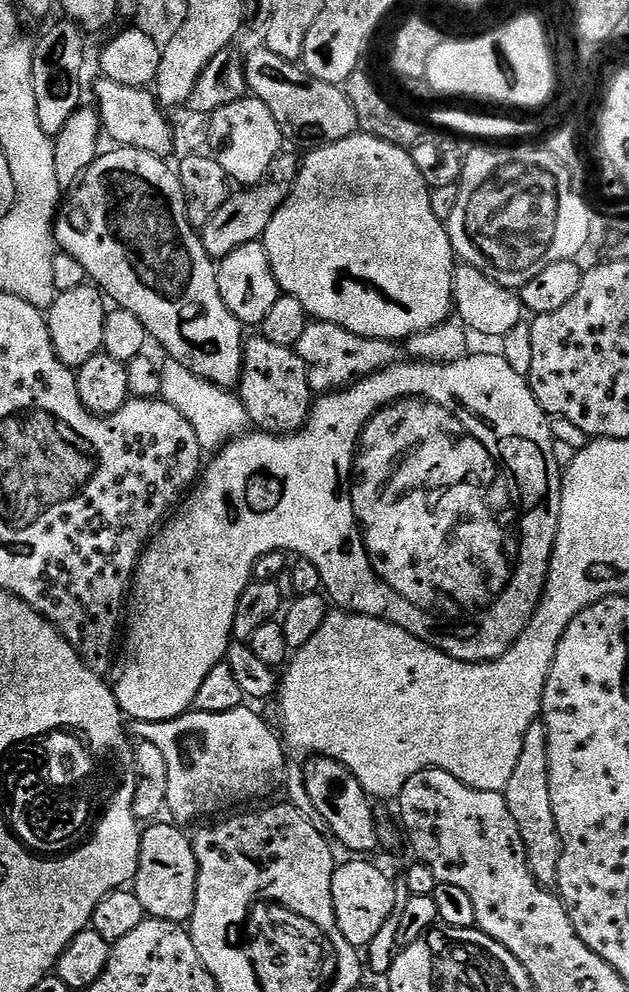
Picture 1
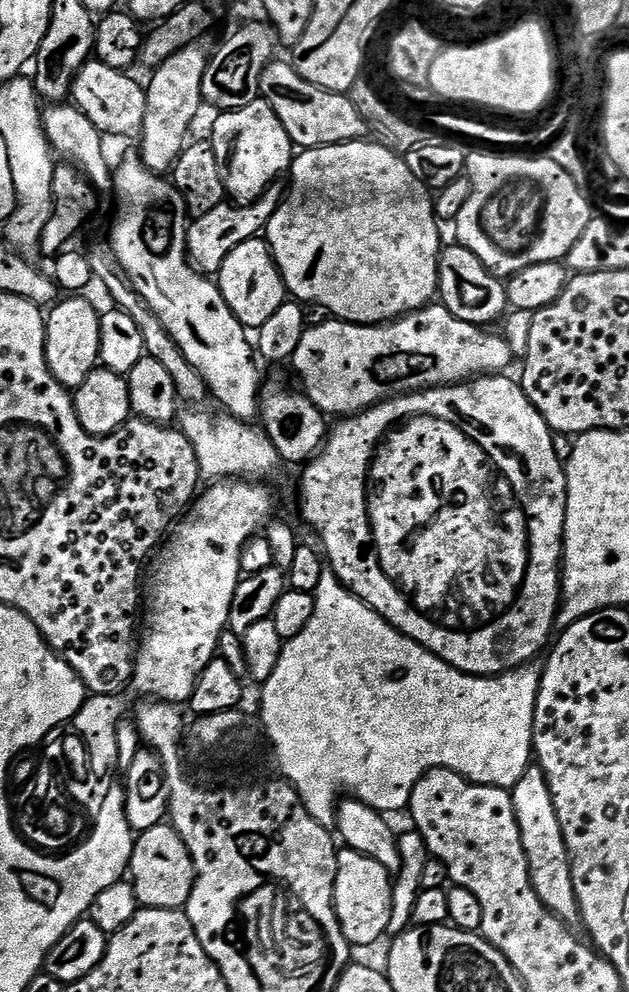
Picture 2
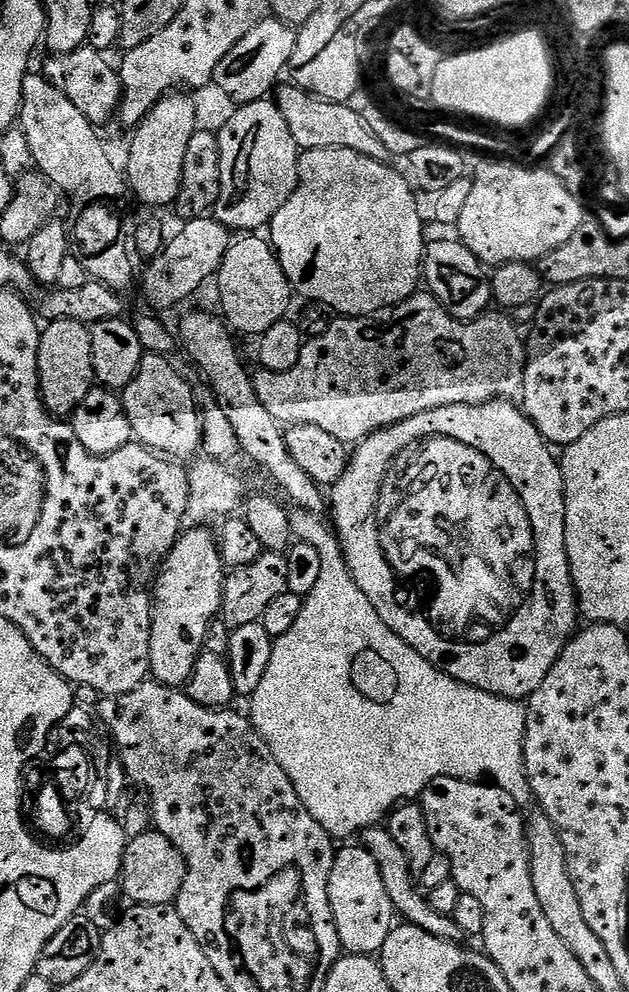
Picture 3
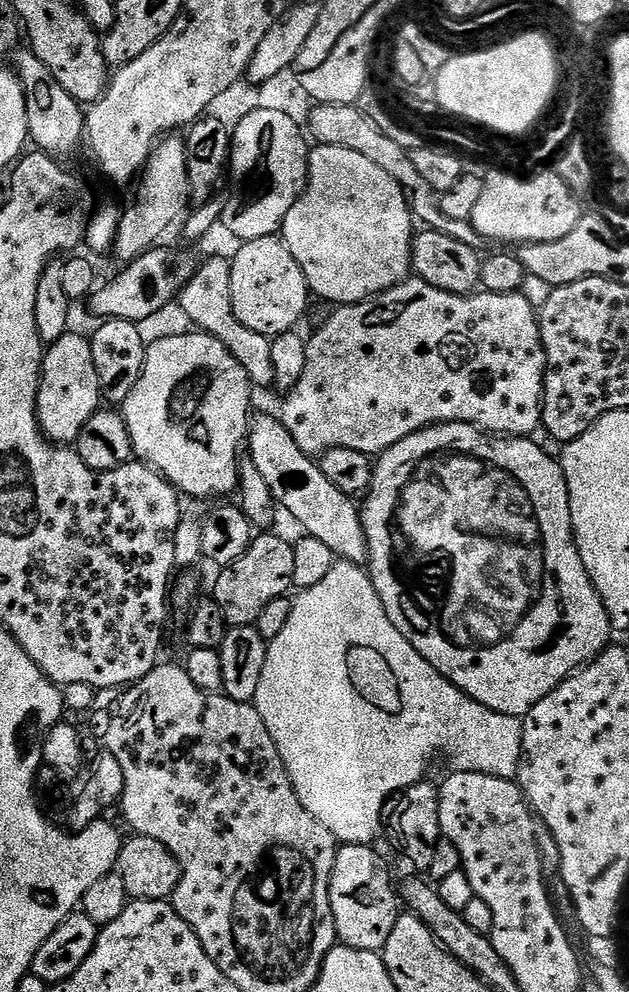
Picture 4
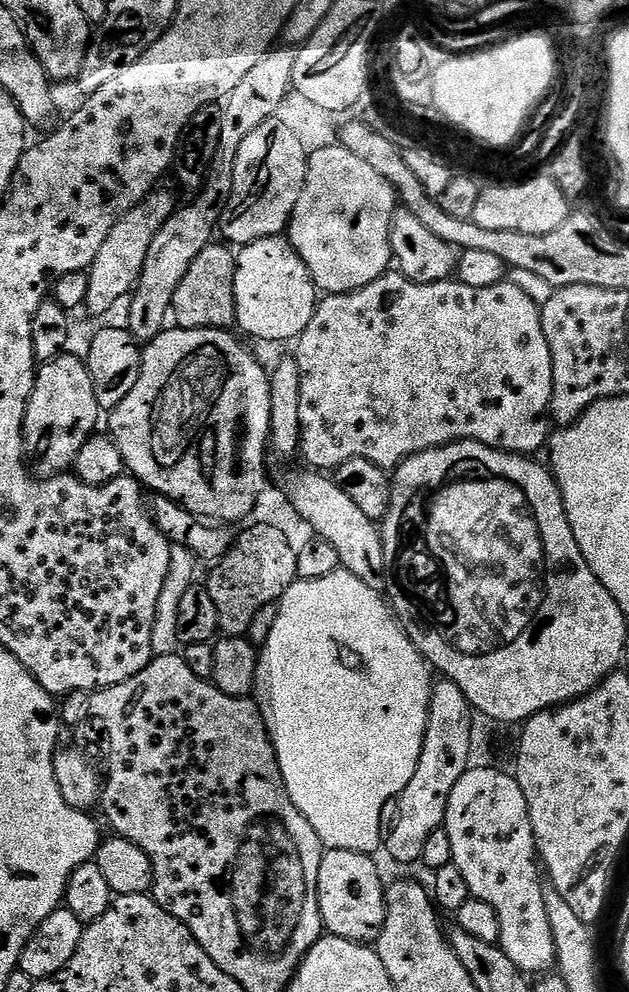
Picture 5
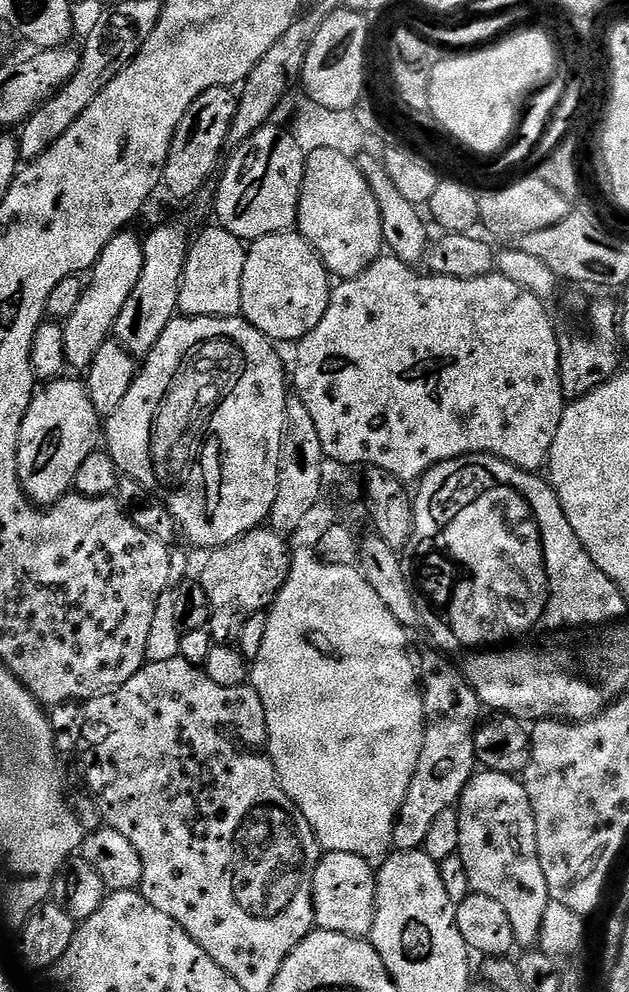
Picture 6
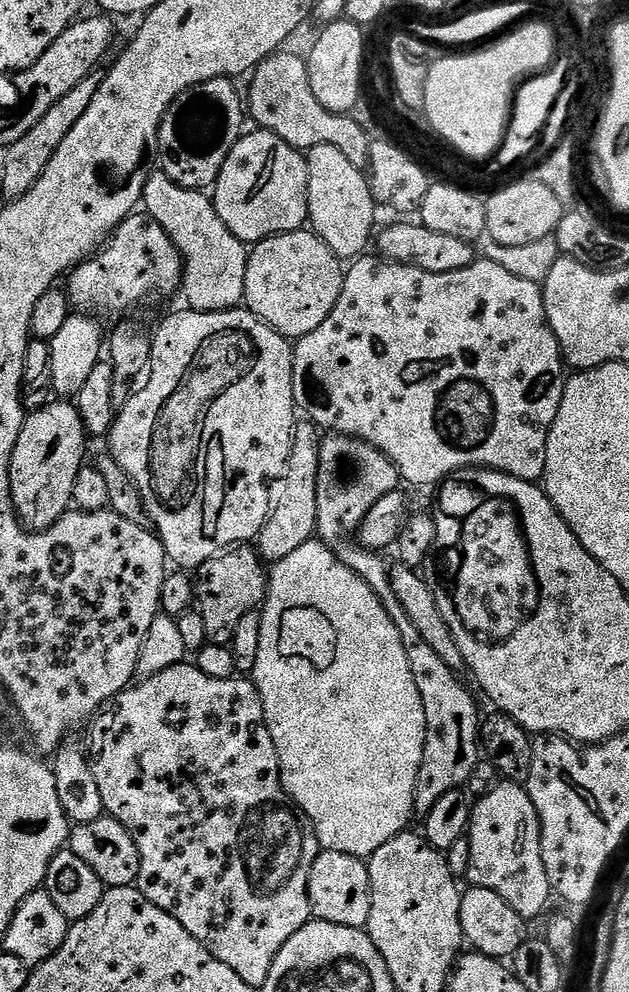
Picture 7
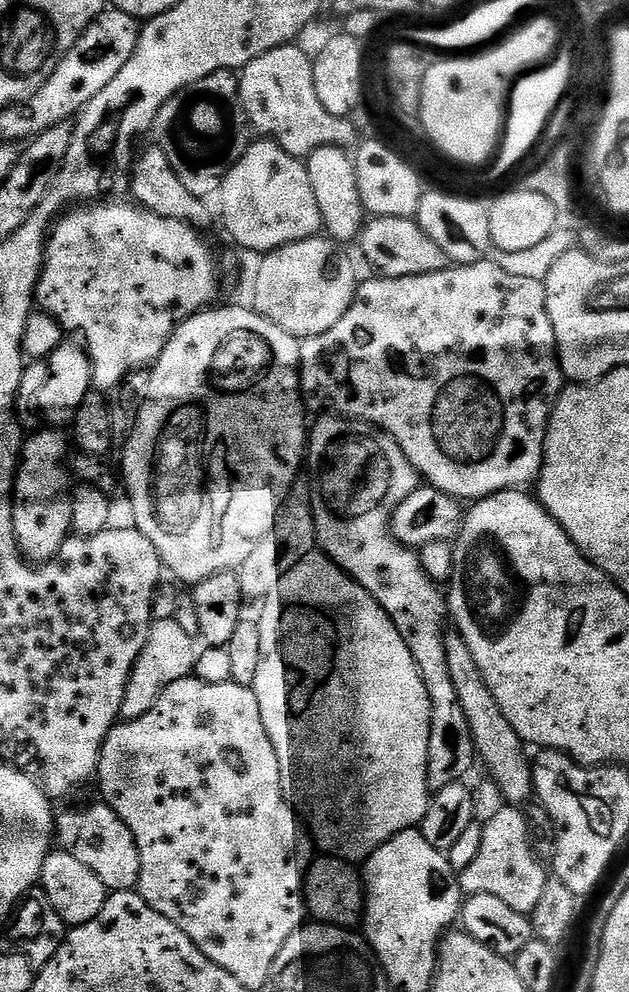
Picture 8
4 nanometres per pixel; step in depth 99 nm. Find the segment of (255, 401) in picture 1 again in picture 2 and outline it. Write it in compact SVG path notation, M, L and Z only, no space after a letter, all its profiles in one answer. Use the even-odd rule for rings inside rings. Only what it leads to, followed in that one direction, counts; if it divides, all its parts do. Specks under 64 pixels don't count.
M265 383L260 390L258 420L270 442L274 442L281 461L285 465L303 466L323 449L330 424L324 413L313 406L303 391L293 388L287 388L284 384Z

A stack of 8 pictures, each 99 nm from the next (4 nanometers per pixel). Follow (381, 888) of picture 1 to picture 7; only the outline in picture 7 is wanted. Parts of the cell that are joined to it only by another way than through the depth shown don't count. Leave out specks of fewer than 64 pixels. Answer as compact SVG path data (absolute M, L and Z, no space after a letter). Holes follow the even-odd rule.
M321 851L308 879L308 897L313 917L334 926L367 929L372 905L372 887L367 863L359 856Z

